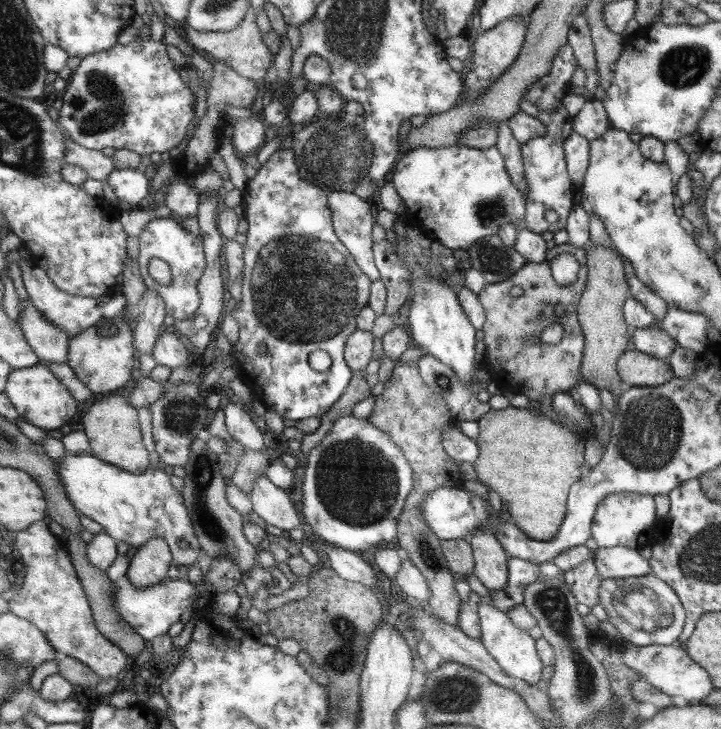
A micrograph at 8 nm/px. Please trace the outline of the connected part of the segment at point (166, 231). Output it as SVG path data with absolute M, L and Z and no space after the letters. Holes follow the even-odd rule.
M172 215L168 218L154 218L146 224L139 236L139 254L137 257L139 272L147 289L155 290L166 303L166 314L173 316L177 322L189 319L201 306L201 293L197 287L198 280L204 275L204 250L202 238L184 230ZM161 258L170 265L172 281L168 285L160 285L148 272L148 260Z

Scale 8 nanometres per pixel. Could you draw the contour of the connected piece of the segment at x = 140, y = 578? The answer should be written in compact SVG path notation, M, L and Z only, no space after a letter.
M153 538L129 563L126 579L136 587L150 587L167 578L167 572L173 565L173 554L162 538Z

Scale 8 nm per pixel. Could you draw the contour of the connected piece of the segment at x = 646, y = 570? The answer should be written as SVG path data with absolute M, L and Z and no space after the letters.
M616 546L613 548L601 548L596 550L594 562L598 573L602 579L610 578L628 578L628 577L647 577L651 575L650 563L648 559L644 559L640 555L639 550L631 550L630 548Z

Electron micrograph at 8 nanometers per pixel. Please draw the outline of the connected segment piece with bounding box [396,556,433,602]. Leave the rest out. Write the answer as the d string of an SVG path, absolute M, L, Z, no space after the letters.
M403 556L402 565L396 573L396 584L400 586L404 594L410 596L411 601L427 602L433 594L421 569L407 556Z

